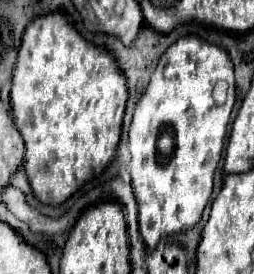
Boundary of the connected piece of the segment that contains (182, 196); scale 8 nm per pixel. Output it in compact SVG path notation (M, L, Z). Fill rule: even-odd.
M180 38L160 58L158 68L154 70L144 96L136 104L128 142L132 154L130 160L132 190L138 200L140 236L148 248L156 248L162 238L190 230L200 222L204 206L212 196L212 178L222 156L224 136L230 122L234 100L236 100L234 68L228 54L218 46L200 42L198 38ZM220 80L226 80L230 88L226 102L218 106L212 98L212 90Z

